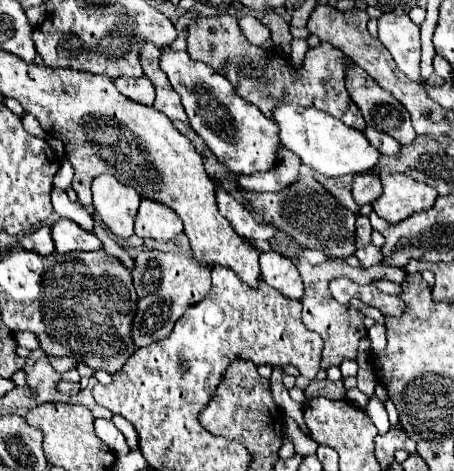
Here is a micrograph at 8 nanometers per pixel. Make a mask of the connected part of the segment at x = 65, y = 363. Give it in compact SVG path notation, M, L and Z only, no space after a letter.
M64 356L64 357L49 357L51 365L59 373L64 373L70 369L75 368L78 364L78 360L74 357Z

